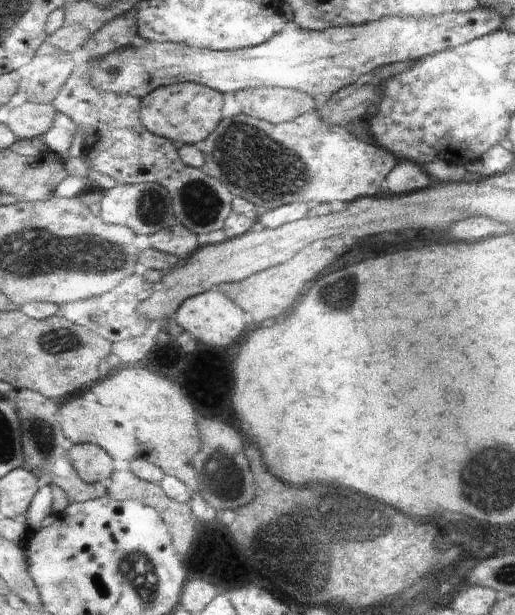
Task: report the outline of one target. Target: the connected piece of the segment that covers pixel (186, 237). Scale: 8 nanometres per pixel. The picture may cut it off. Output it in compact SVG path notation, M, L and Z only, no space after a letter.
M179 224L171 226L171 228L163 228L149 238L151 238L151 246L155 250L161 250L161 252L167 252L167 254L173 254L179 258L189 258L197 250L195 234Z

